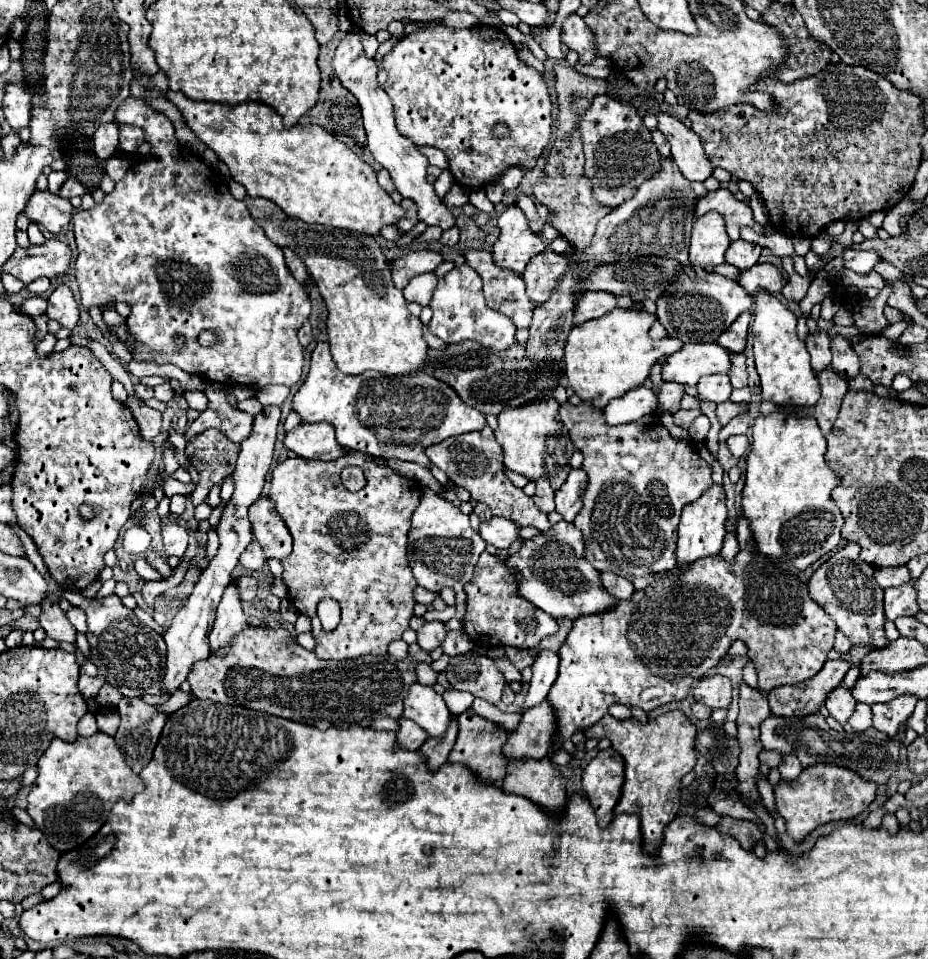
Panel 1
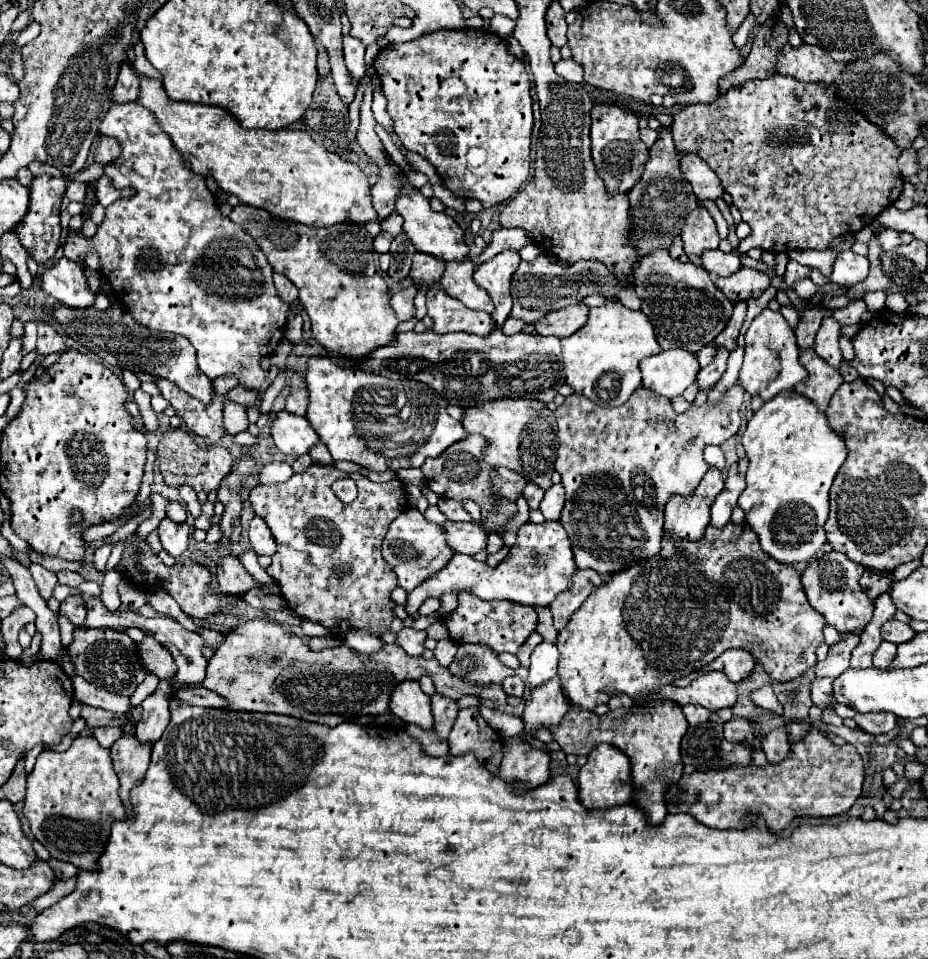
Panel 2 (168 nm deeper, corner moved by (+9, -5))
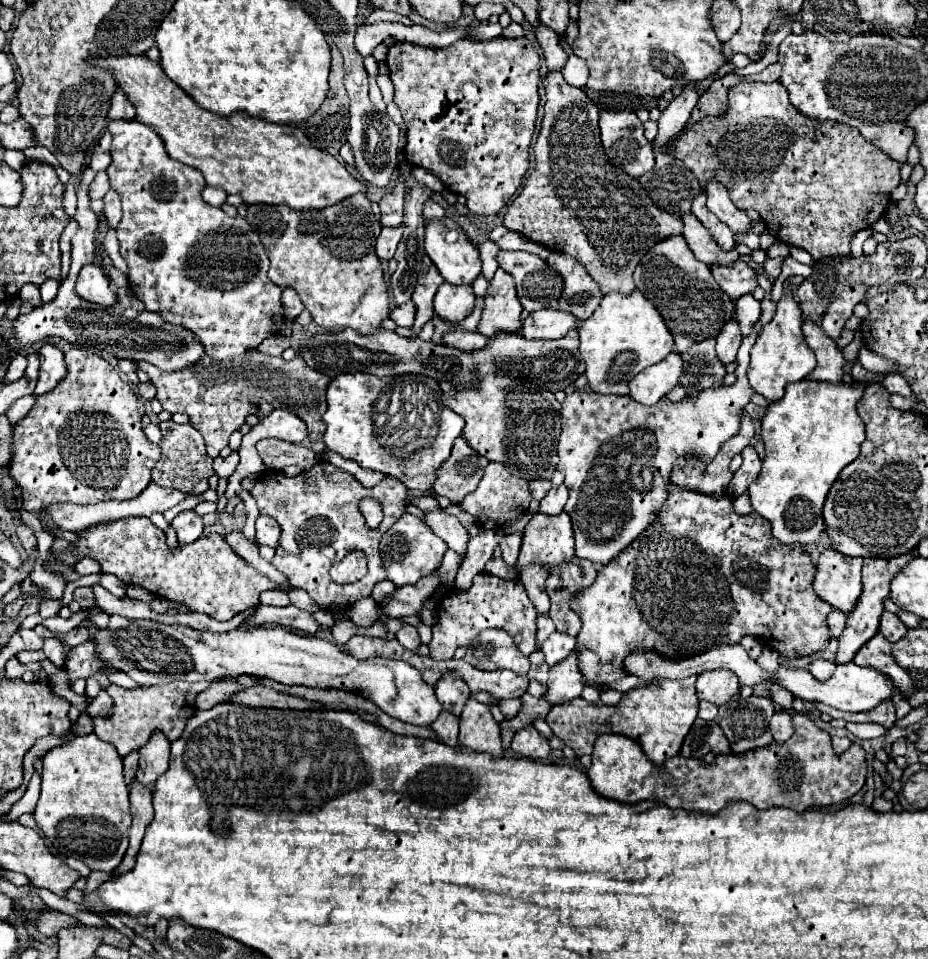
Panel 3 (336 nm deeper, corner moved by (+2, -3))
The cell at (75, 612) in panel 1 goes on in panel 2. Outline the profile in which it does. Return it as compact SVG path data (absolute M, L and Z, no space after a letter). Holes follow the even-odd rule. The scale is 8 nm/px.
M70 596L61 602L59 608L60 615L66 615L70 622L80 626L86 620L86 604L82 596Z

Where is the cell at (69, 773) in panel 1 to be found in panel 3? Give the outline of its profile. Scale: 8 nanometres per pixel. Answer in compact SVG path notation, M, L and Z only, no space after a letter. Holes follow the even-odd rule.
M95 734L77 736L71 742L57 746L45 754L41 776L41 798L37 802L33 816L43 836L49 840L51 852L59 858L77 858L85 862L91 870L111 874L125 856L127 828L131 824L129 792L123 782L123 758L117 754L113 744L99 740Z

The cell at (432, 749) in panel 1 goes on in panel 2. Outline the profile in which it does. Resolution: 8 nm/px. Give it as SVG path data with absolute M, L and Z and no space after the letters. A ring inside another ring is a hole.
M434 694L432 696L432 714L434 714L434 730L436 730L438 738L446 740L450 730L452 730L454 720L456 720L456 714L458 714L456 702Z

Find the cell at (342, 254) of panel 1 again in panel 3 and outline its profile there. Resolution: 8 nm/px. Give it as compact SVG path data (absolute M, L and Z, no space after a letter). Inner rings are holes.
M359 192L357 196L349 196L349 200L341 200L341 204L333 204L325 210L293 210L285 204L251 204L247 206L247 222L255 232L259 232L271 260L271 282L279 288L293 288L319 326L327 330L355 328L361 334L369 334L377 330L385 318L389 318L387 286L381 262L373 252L381 224L373 216L371 202L365 194Z

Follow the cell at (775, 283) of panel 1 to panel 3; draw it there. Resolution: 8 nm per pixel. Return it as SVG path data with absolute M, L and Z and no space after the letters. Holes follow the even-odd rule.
M741 260L729 266L713 264L711 274L731 300L737 300L743 294L751 294L757 288L757 272Z

